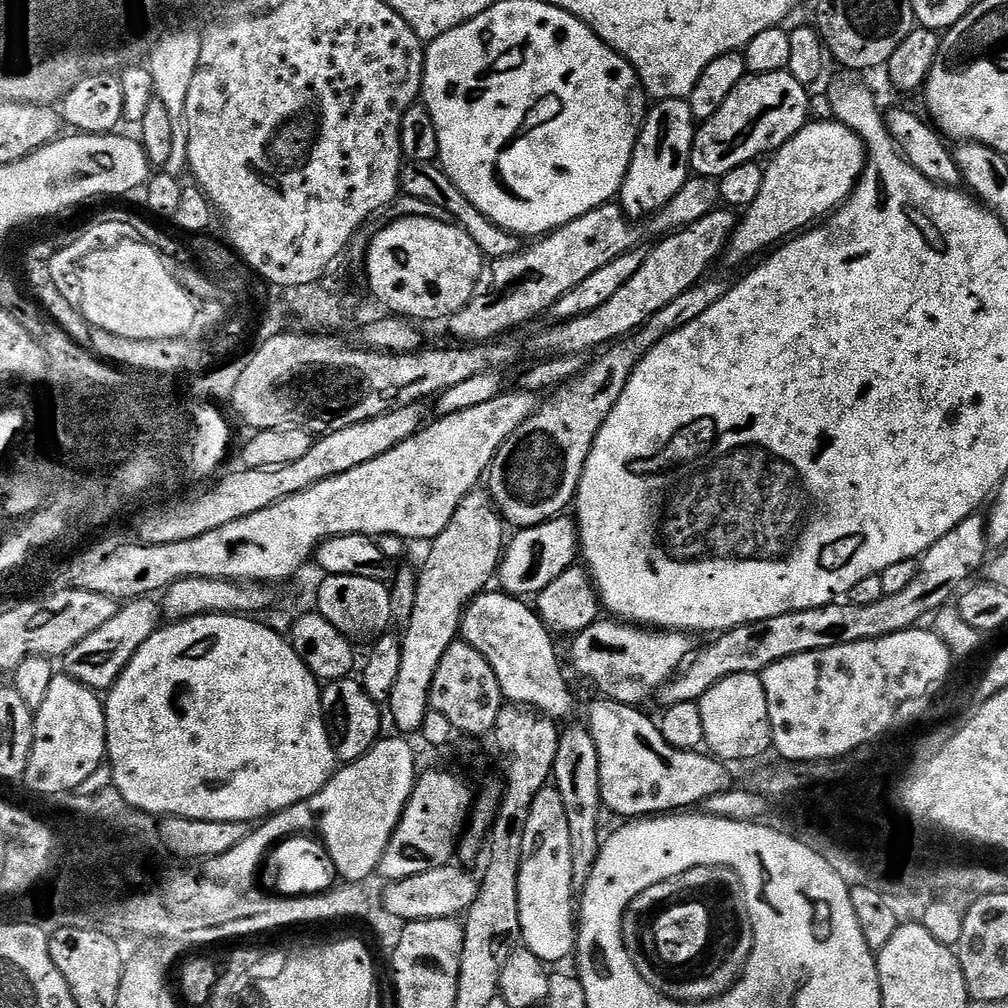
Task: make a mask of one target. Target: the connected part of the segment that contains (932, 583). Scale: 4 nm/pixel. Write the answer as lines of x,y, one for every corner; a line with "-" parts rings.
980,514
967,516
958,526
954,526
954,530
950,530
950,534
934,542
934,546
919,557
916,577
900,594
885,596
874,604
837,602
802,612
787,612
778,618
761,620
754,630
748,626
733,628
713,639
716,641
696,661
693,659
679,675
669,680
660,689
658,700
664,703
665,709
676,704
691,704
700,701
711,688
718,686
718,682
731,676
760,676
770,666
795,656
860,644
863,640
881,640
884,636
906,632
917,627
923,616
931,617
945,607
951,601
948,599
952,595
953,599
973,579
971,576
980,567
985,567
984,555
988,551
990,545
985,517
980,517

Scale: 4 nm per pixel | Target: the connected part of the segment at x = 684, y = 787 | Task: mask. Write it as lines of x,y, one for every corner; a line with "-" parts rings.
600,698
597,704
592,704
588,708
586,727
597,747
601,802
607,811
609,808
616,816
628,816
624,818
655,818
661,814
676,814
681,810
695,809
712,795
729,791
728,772
724,769
727,767
719,759
703,751
683,752
670,746
670,742
662,738
659,723
640,711
644,710
607,698

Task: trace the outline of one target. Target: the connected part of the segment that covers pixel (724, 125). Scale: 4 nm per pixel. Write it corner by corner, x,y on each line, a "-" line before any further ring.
787,70
761,76
745,75
738,86
730,90
730,98
718,106
718,114
697,127
690,157
691,171
697,176
719,178
726,174
726,170
734,170
734,166
759,161
790,142
809,120
809,89
798,83

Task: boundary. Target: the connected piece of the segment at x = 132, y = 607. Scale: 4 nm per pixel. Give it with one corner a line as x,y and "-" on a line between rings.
137,598
125,603
117,611
106,626
94,630
87,638
82,638
74,650
70,650
67,656
63,657
63,671
72,680
93,690
111,690
116,685
116,679
126,670
126,666
138,654
138,650
149,638
161,627
162,608
159,603
155,604
152,598

